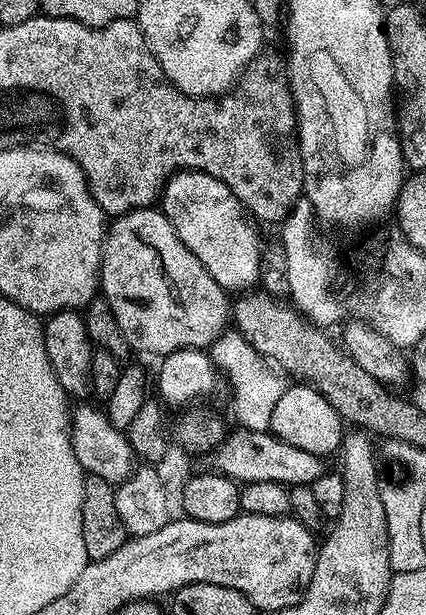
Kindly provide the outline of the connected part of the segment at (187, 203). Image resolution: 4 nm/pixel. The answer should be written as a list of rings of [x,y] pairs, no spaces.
[[[176,172],[165,184],[165,190],[159,197],[159,208],[175,226],[175,234],[179,234],[183,246],[187,246],[187,250],[191,250],[195,258],[203,262],[211,278],[215,278],[221,288],[241,294],[256,285],[253,283],[261,276],[258,225],[250,219],[239,198],[235,198],[235,194],[231,194],[223,182],[202,172]]]

